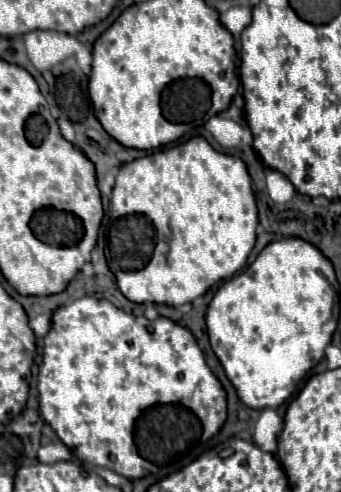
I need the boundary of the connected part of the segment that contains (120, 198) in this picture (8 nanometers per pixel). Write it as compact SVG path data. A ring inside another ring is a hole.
M192 137L186 143L134 159L120 169L110 199L110 247L106 247L106 263L128 301L178 307L192 303L214 283L230 279L246 265L256 241L257 226L252 181L242 159L218 153L206 139Z

